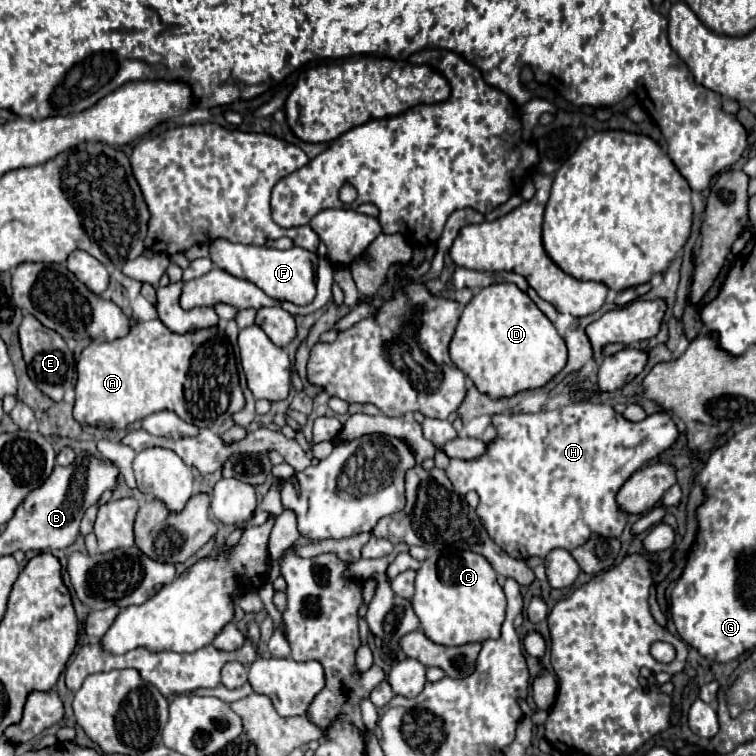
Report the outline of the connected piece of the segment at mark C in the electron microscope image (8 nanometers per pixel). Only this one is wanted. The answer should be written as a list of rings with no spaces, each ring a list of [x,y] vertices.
[[[436,552],[428,556],[416,574],[416,594],[412,598],[422,632],[436,644],[462,646],[470,642],[496,640],[506,612],[506,596],[496,582],[496,572],[488,560],[476,552]]]

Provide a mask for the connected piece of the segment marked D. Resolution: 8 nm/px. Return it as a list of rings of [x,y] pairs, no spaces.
[[[510,282],[482,288],[464,308],[450,342],[452,362],[490,398],[510,398],[548,384],[566,364],[566,344],[538,306]]]

